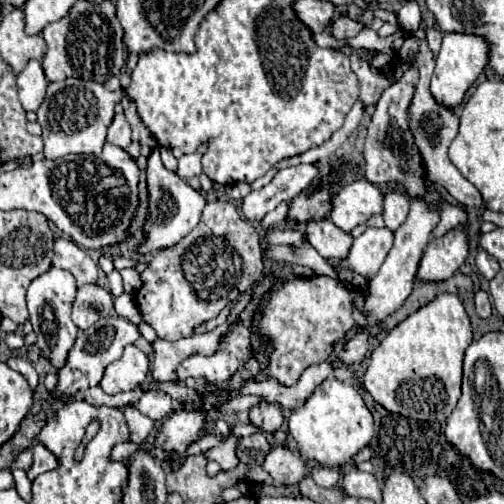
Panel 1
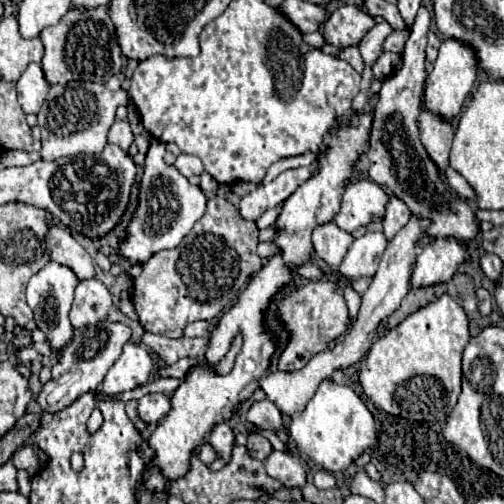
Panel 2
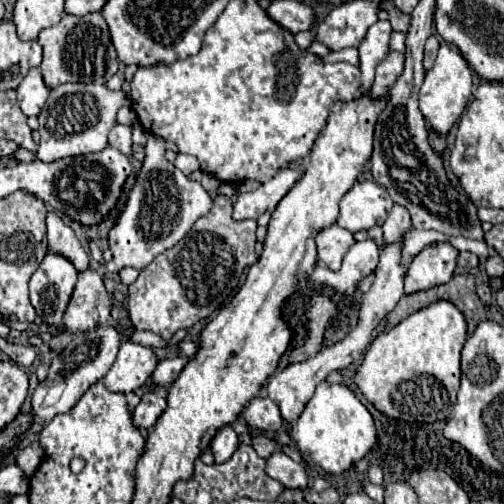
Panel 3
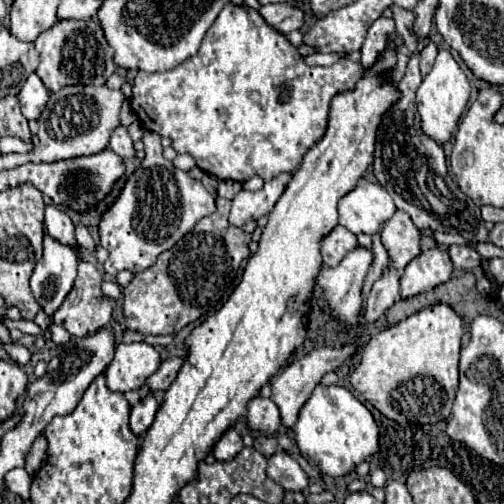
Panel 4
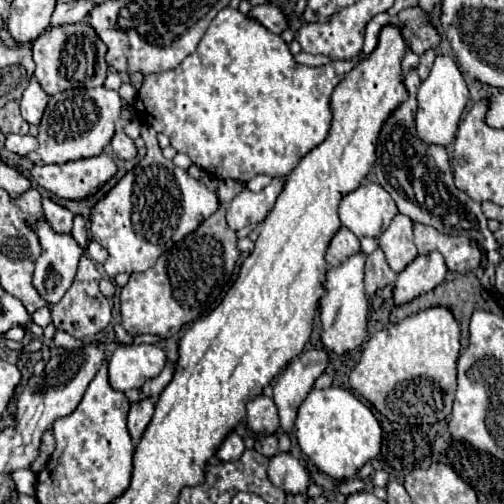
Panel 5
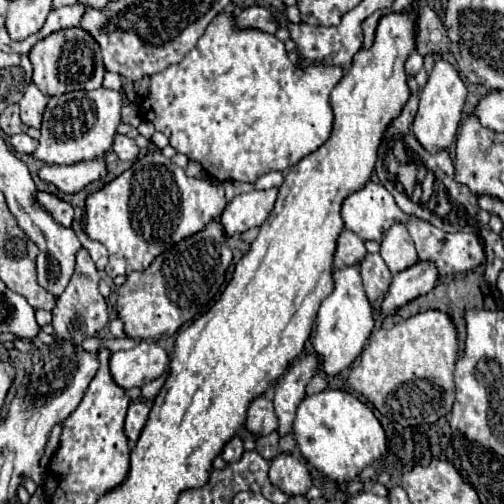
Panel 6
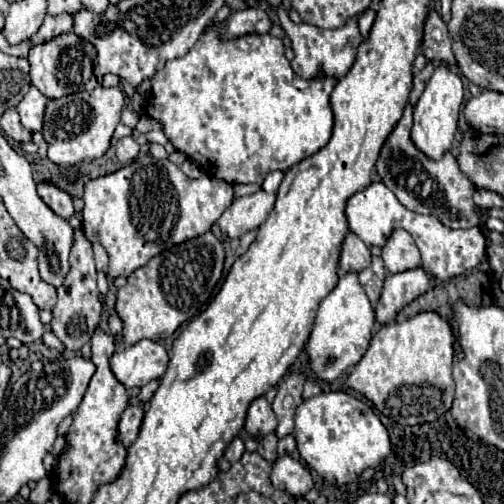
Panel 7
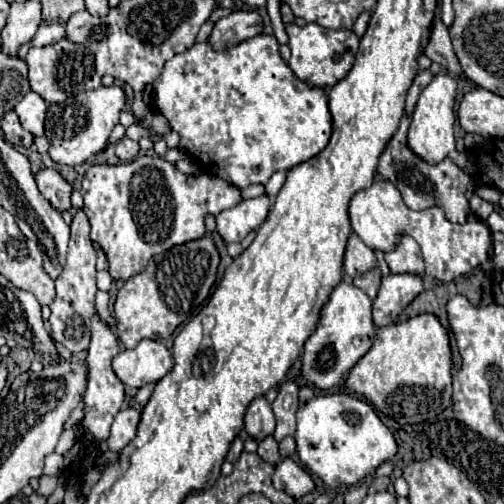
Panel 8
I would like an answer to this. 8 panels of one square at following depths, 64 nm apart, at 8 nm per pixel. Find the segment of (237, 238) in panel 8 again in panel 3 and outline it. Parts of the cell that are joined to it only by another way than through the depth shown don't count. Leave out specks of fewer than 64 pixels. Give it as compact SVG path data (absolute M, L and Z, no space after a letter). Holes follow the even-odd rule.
M284 168L272 180L264 182L258 190L238 194L238 198L234 202L232 218L234 220L246 220L246 218L256 220L260 214L272 212L300 176L302 176L302 170Z

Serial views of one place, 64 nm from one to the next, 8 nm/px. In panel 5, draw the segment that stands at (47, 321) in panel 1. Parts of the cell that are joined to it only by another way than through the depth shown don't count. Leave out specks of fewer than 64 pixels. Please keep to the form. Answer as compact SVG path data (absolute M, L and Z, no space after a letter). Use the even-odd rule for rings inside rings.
M40 218L36 222L36 236L40 240L42 254L36 260L34 286L36 286L36 290L40 292L40 296L44 300L48 300L50 304L56 304L64 296L64 292L70 288L70 284L72 284L74 276L76 276L78 260L84 254L84 248L80 248L80 244L72 238L72 234L58 234L58 232L54 232L46 218Z

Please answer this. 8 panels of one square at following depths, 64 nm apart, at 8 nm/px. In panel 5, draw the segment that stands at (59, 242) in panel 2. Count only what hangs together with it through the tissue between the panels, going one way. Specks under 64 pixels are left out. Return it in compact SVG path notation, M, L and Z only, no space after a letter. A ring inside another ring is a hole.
M42 198L42 208L44 208L46 220L52 224L52 228L56 232L66 232L66 234L72 232L72 218L74 218L74 214L68 208L52 202L50 198Z

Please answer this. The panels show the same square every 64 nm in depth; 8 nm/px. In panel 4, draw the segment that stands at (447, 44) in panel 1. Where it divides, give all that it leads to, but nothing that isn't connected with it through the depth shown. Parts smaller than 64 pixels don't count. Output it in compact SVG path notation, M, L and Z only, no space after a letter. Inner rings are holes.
M440 50L430 74L422 80L418 94L416 94L416 106L418 106L418 114L420 114L422 132L428 138L436 140L438 144L448 142L452 138L452 134L456 132L458 120L468 104L468 98L470 98L470 84L466 80L466 74L462 72L462 68L458 66L458 62L454 60L454 56L448 50Z

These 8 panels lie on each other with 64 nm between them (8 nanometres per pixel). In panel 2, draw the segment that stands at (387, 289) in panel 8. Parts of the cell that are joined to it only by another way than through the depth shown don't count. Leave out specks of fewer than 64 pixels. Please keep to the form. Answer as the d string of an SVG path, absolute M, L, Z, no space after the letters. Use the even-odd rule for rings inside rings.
M436 238L428 242L412 266L410 286L424 288L448 282L456 268L464 262L464 256L466 250L456 238Z

